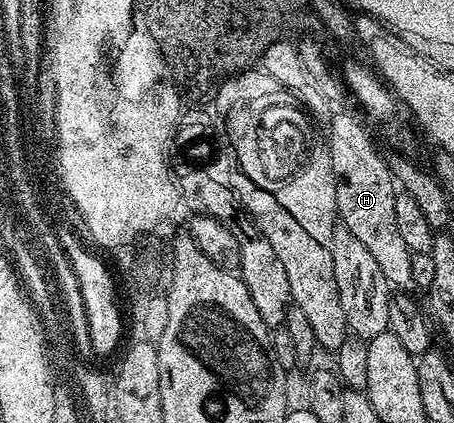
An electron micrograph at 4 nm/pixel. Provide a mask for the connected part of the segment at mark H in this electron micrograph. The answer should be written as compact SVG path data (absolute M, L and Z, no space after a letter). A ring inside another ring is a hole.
M347 113L337 115L331 121L329 155L332 158L330 170L337 175L336 205L340 224L370 250L392 288L410 290L413 287L413 253L400 236L395 221L397 183L388 160L381 157L364 127Z

